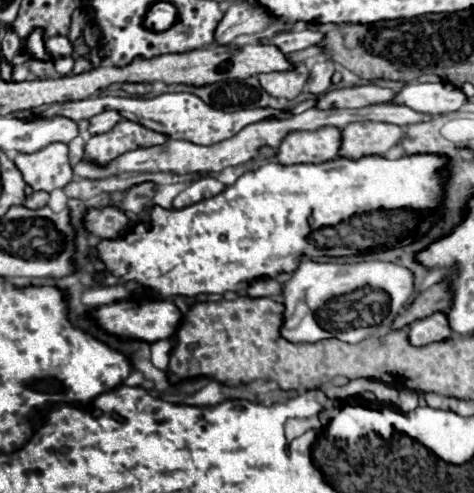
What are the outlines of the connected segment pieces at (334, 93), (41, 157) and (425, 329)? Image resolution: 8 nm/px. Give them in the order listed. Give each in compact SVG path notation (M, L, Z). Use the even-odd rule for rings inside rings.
M374 84L334 88L318 98L318 108L364 108L372 104L392 102L394 92L396 90L374 86Z
M54 142L32 154L18 154L14 162L26 184L42 192L64 188L74 176L68 164L68 146L60 142Z
M436 312L428 318L416 320L410 324L410 330L408 330L410 344L414 344L414 346L426 346L432 342L442 342L450 334L452 334L452 330L448 326L444 312Z

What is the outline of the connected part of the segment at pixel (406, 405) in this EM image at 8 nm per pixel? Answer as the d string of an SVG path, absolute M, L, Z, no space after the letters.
M402 390L398 396L396 406L400 410L414 410L418 406L418 394L414 390Z

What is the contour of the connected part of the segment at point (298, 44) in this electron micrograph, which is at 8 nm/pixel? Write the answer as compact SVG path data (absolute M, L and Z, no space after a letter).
M288 30L288 32L278 32L272 38L262 38L262 42L274 44L278 50L282 50L286 54L286 52L294 52L294 50L302 50L302 48L318 44L322 40L322 36L324 34L320 30L302 30L302 32Z

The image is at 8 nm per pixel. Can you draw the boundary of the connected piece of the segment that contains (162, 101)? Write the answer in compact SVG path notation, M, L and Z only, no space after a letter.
M180 92L180 94L162 94L156 98L144 98L144 96L128 96L128 98L114 98L114 96L96 96L96 98L86 98L86 100L76 100L76 102L64 102L64 104L54 104L44 116L66 116L74 122L78 120L90 120L94 114L100 114L104 110L118 110L122 118L128 118L132 122L144 124L150 130L162 132L170 138L176 140L188 140L194 144L216 144L222 142L234 134L238 134L244 126L256 124L262 120L284 120L290 118L292 114L288 110L274 110L274 108L250 108L250 110L236 110L236 112L224 112L216 110L208 104L204 104L198 96Z

